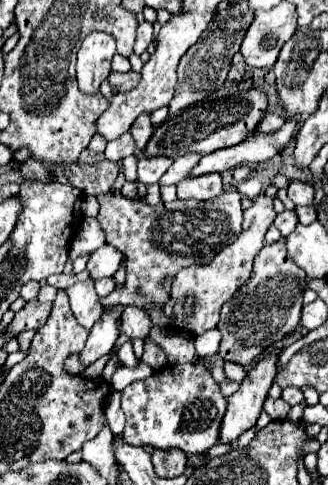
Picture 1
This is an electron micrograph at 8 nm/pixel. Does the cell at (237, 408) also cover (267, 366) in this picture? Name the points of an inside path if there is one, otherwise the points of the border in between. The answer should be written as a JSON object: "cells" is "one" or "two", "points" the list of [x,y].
{"cells":"one","points":[[247,397],[264,383]]}

